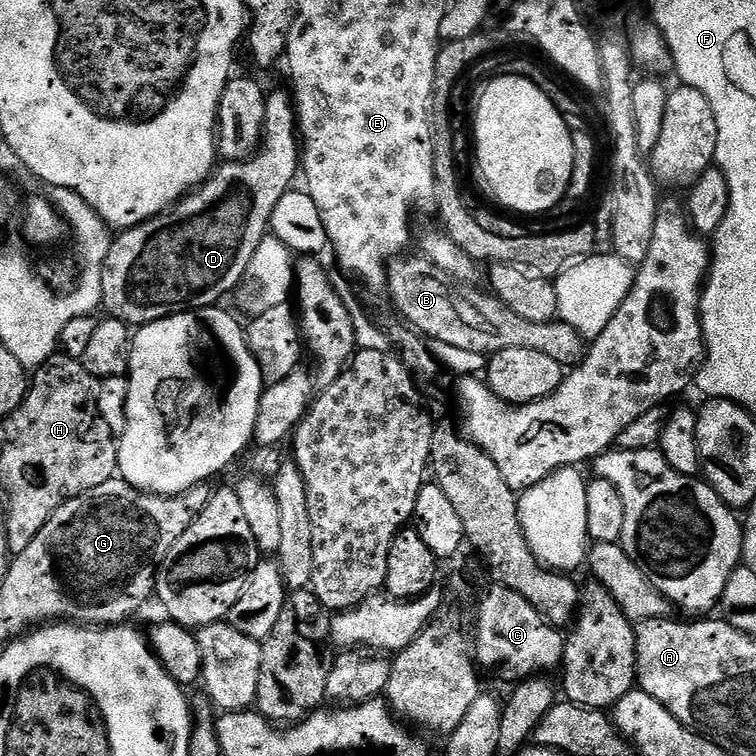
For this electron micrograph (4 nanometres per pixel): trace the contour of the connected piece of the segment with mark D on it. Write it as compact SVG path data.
M276 88L267 93L264 97L266 102L266 118L264 119L264 133L260 139L260 147L256 149L253 156L249 156L247 160L239 162L224 162L213 171L212 175L204 181L198 188L193 188L187 196L181 196L172 207L167 208L164 212L152 216L148 220L143 220L141 224L133 228L123 229L119 233L120 236L112 245L107 245L108 253L102 256L102 267L100 269L100 298L102 308L111 319L120 320L123 324L129 326L139 326L141 324L149 324L155 320L161 320L167 316L173 316L179 312L186 312L194 308L211 308L221 303L220 299L229 292L235 293L239 289L242 281L248 272L248 263L250 258L254 258L254 250L258 250L258 246L264 241L264 237L269 235L270 221L274 214L274 206L278 206L278 202L293 187L292 184L298 180L298 173L302 168L302 142L298 137L298 113L294 103L294 96L291 91Z

